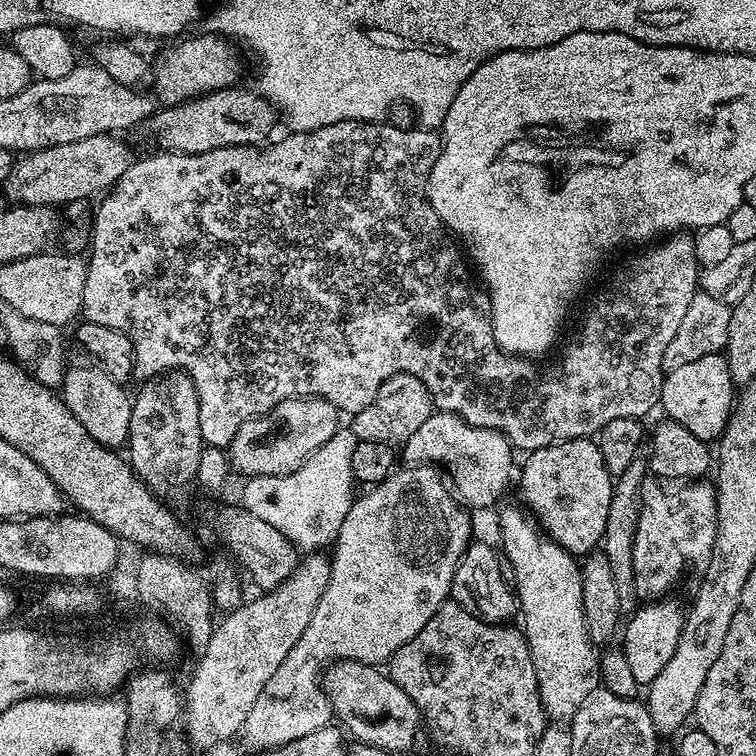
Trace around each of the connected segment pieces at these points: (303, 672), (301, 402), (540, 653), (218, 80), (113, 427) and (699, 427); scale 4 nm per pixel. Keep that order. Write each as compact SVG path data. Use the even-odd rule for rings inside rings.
M437 465L404 467L408 468L397 467L381 484L369 487L365 496L357 495L353 499L334 541L336 553L330 556L330 582L326 582L326 590L322 590L322 598L318 598L318 607L310 614L310 622L298 642L294 642L286 658L282 658L282 666L274 670L270 682L266 682L262 694L258 694L258 702L250 706L250 714L246 714L242 737L250 747L281 748L286 742L306 738L306 734L314 734L314 730L329 727L334 713L322 687L324 669L336 660L383 665L399 648L406 646L449 599L454 570L474 540L469 513L456 512L457 501L446 483L445 473Z
M293 396L291 400L278 402L269 412L263 412L261 416L242 422L238 434L234 434L231 444L226 449L227 457L231 467L237 473L240 471L241 477L244 478L290 474L298 470L298 466L302 466L306 458L310 458L326 442L330 442L330 438L334 438L334 434L341 427L340 419L341 413L335 406L320 396Z
M508 504L500 512L500 528L504 531L502 554L514 564L516 575L514 591L518 597L518 612L521 617L524 615L522 631L528 645L532 647L532 661L538 674L538 690L542 698L544 715L552 722L568 722L578 710L578 706L586 702L588 695L601 687L598 648L588 637L586 618L582 610L580 564L577 557L549 538L531 511L520 508Z
M203 34L203 35L204 36L189 35L187 38L184 38L184 39L189 38L189 40L181 39L179 42L176 42L176 43L181 42L181 44L176 44L173 46L173 48L166 49L165 52L162 53L161 56L157 58L156 64L154 60L154 80L156 76L156 96L158 99L161 100L159 102L161 105L171 106L173 104L180 104L182 103L183 100L191 100L192 97L194 96L203 96L204 93L206 92L213 92L214 90L218 90L219 88L231 88L233 87L233 85L237 83L237 81L239 81L239 80L236 80L240 76L240 56L238 53L236 53L237 45L233 43L233 41L229 39L229 37L223 34Z
M87 362L88 364L76 364L65 367L64 383L62 385L63 400L70 408L70 413L82 422L86 431L91 438L96 439L101 446L120 450L127 445L128 431L130 430L130 414L132 413L132 396L129 393L124 393L125 385L119 380L110 378L110 374L104 371L103 368L95 363Z
M719 352L706 354L706 358L697 358L695 362L678 366L678 370L670 370L664 374L659 407L662 412L664 408L663 415L667 419L686 426L686 430L690 430L694 438L705 442L719 441L732 416L733 403L734 385L730 366Z

